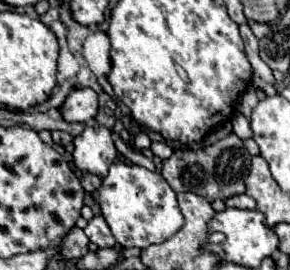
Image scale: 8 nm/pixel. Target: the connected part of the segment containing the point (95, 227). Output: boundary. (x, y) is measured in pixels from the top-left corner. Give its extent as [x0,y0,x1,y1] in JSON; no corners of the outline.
[84,215,116,247]

